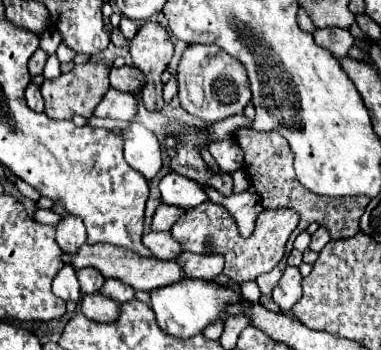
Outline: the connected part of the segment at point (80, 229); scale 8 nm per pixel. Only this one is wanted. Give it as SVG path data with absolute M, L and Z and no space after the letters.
M64 217L58 225L56 225L56 243L60 245L60 249L64 253L76 253L76 249L80 249L86 243L86 229L84 223L78 217Z

